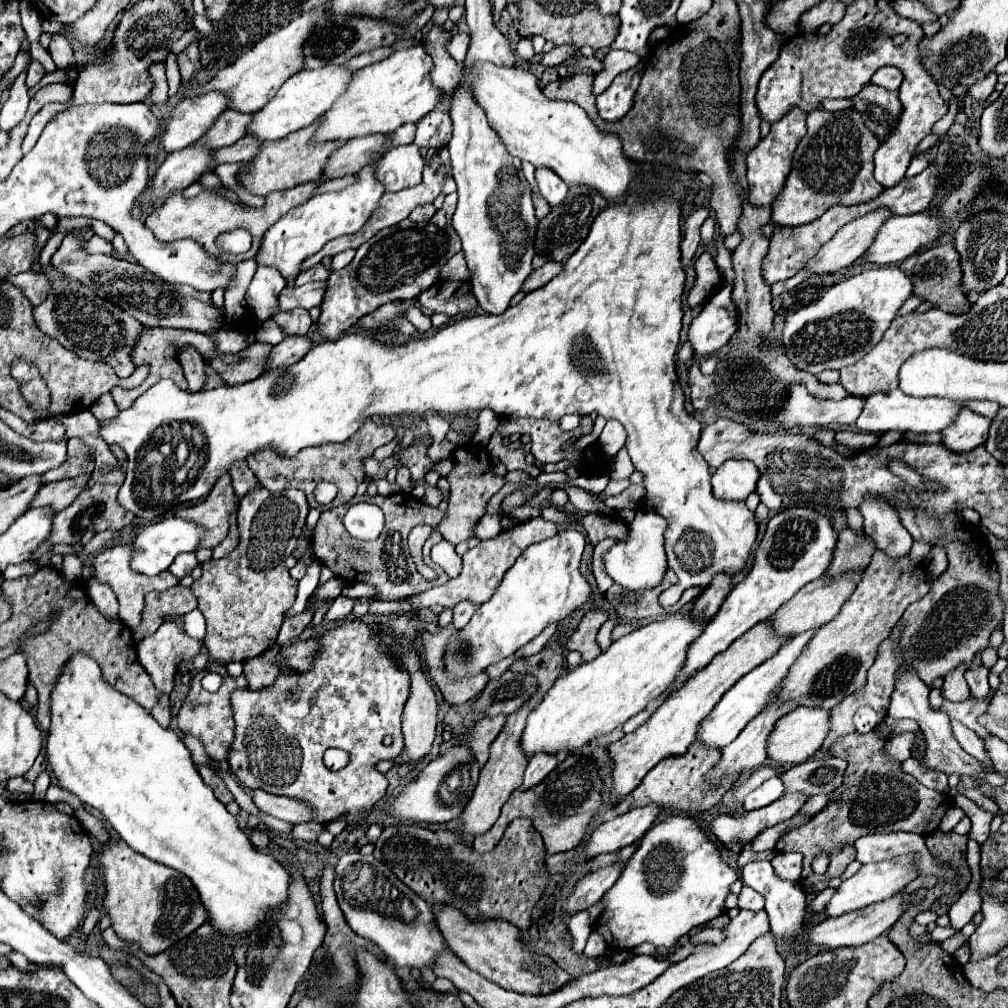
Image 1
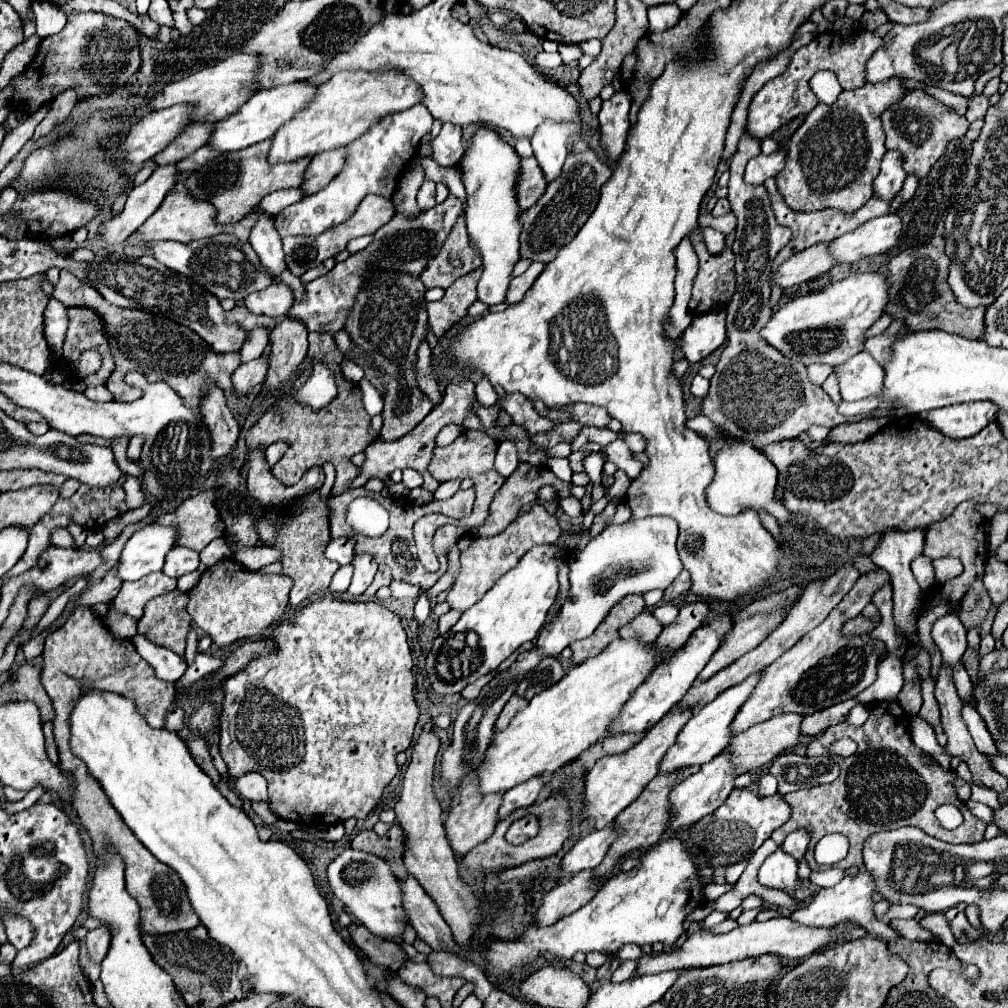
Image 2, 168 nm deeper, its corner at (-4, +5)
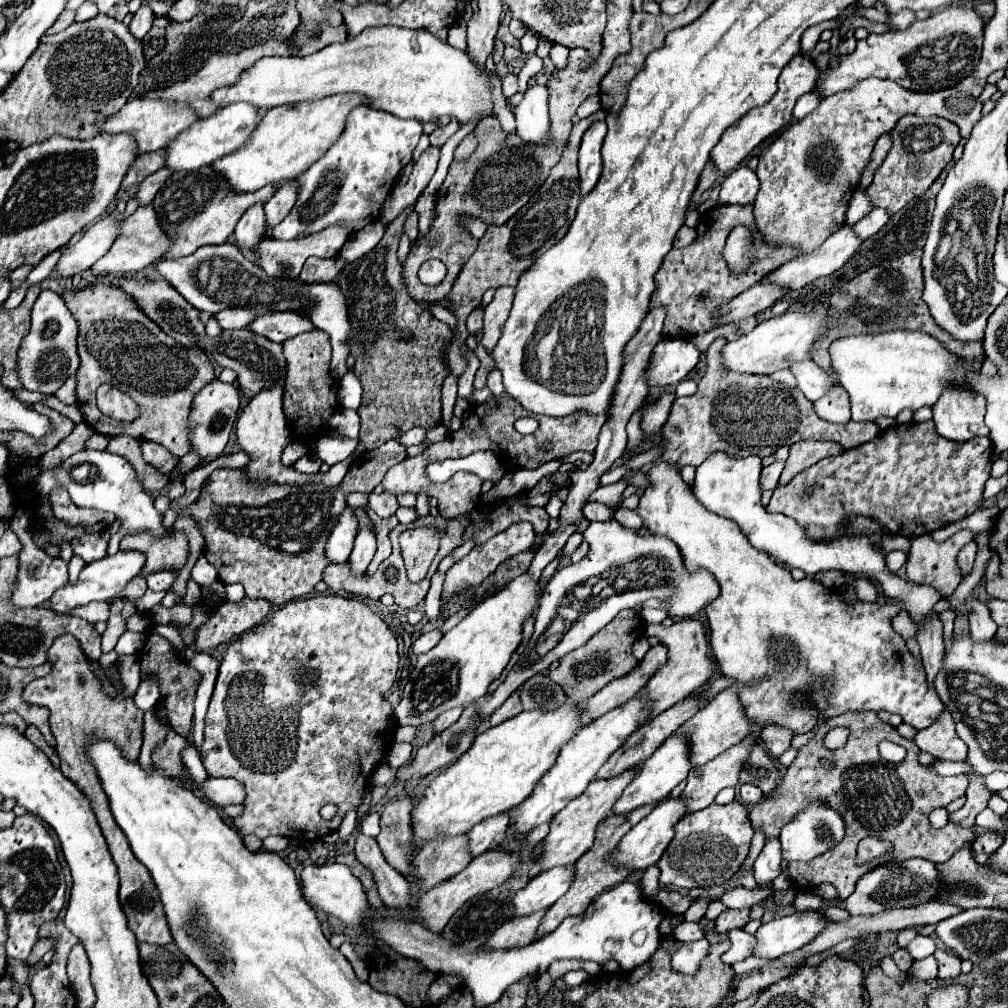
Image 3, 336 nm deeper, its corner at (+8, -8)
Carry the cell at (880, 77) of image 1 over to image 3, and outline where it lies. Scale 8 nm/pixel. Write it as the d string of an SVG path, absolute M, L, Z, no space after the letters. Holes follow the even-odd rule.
M969 5L945 7L925 21L913 21L905 31L889 31L883 35L869 33L857 41L857 47L849 55L837 59L837 67L817 77L815 91L819 97L829 97L849 85L855 85L863 77L879 77L897 81L901 87L911 91L937 91L965 79L977 67L981 59L983 25L977 11Z

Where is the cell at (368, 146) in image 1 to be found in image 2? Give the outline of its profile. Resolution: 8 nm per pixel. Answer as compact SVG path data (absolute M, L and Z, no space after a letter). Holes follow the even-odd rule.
M345 146L329 150L329 152L321 152L319 156L315 156L309 168L305 170L305 182L301 184L303 192L309 196L325 188L343 170L345 158L347 158Z

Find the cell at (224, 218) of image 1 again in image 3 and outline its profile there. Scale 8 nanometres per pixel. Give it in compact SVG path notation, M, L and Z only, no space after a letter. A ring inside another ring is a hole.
M139 207L135 213L121 221L119 235L115 237L111 249L91 267L91 273L95 277L105 277L109 273L137 273L147 265L155 263L161 257L161 253L165 253L165 245L169 245L169 241L165 241L165 233L157 229L157 213L153 213L153 207Z

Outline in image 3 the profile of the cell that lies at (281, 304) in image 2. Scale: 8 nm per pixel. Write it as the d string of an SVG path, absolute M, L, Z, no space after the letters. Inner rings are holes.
M225 309L223 313L213 315L221 329L245 329L249 327L249 321L253 321L255 313L249 313L247 309Z

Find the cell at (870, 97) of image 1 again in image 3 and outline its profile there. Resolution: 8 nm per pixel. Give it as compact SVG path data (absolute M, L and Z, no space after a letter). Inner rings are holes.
M905 115L899 119L897 127L893 129L893 149L889 151L883 165L877 169L871 187L867 189L867 197L871 199L873 207L885 209L889 215L903 209L909 201L921 197L945 165L953 157L953 149L959 145L961 133L955 123L943 117L917 117Z

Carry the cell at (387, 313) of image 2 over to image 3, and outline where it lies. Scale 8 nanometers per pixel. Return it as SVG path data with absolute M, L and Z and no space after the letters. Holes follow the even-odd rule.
M413 207L405 209L387 225L375 249L349 263L337 277L341 291L347 295L353 325L349 337L351 355L357 359L353 371L363 385L363 401L357 413L361 417L359 439L365 449L377 449L413 427L431 429L441 423L441 383L447 377L445 353L451 345L451 329L409 297L397 261L403 223L413 211Z

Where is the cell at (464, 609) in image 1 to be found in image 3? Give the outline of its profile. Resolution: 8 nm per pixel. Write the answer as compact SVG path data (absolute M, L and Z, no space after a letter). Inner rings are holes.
M429 631L429 633L423 633L423 635L413 643L414 653L416 655L423 655L423 653L431 651L431 649L439 643L441 637L443 637L441 631Z

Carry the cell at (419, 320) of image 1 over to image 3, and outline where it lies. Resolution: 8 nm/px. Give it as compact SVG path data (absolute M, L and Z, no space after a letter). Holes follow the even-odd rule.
M411 429L411 431L403 433L401 437L397 437L397 441L399 441L401 445L409 447L409 445L415 445L415 443L421 443L421 441L423 441L423 437L425 437L425 433L427 433L427 429Z

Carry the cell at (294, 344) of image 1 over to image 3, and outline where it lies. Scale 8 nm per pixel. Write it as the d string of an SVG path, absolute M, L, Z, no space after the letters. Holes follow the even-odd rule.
M211 381L201 389L201 393L197 393L189 415L189 443L191 449L199 455L201 465L211 463L219 455L223 455L223 449L235 427L237 411L239 411L239 389L233 383Z

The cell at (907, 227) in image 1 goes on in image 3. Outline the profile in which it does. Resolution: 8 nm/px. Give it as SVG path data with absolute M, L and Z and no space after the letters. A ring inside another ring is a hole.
M843 225L843 227L841 227L839 231L835 231L821 247L817 247L817 249L811 251L811 253L799 255L799 257L787 261L785 265L773 269L771 273L767 273L767 275L761 279L761 283L773 283L773 285L779 285L779 287L783 287L783 289L787 289L787 291L801 289L801 287L809 285L809 283L813 283L815 279L827 277L827 275L835 273L839 267L843 267L843 265L849 261L849 257L853 257L853 253L859 249L859 245L861 245L861 239L853 233L851 227Z

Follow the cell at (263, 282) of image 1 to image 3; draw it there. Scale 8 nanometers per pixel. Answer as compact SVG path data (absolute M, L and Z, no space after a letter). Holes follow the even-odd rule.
M257 203L245 211L245 215L239 219L235 227L235 239L239 245L255 249L257 241L265 237L265 211L263 203Z

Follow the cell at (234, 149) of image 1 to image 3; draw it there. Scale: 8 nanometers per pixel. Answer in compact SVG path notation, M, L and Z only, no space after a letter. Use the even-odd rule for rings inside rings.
M159 169L157 173L145 177L139 183L139 189L135 193L135 199L139 201L139 205L149 205L153 201L153 197L157 195L157 189L161 189L161 185L165 183L165 177L169 177L169 169Z

